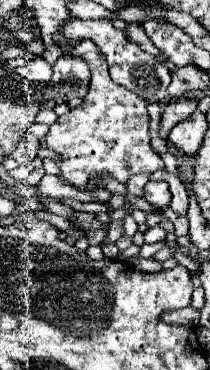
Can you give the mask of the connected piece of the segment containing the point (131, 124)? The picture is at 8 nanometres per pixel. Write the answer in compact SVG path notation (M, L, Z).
M81 40L71 48L69 54L83 58L89 64L91 82L83 104L59 116L59 120L51 124L47 136L41 138L41 148L51 148L59 154L59 180L63 184L85 190L89 188L91 180L101 176L111 176L117 182L127 182L135 174L151 174L155 170L161 170L165 166L163 158L149 144L149 102L141 100L131 90L111 80L107 62L95 42Z

